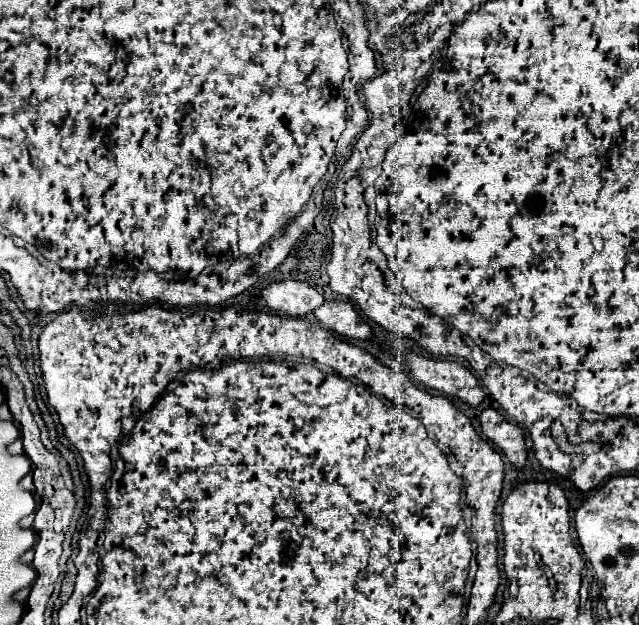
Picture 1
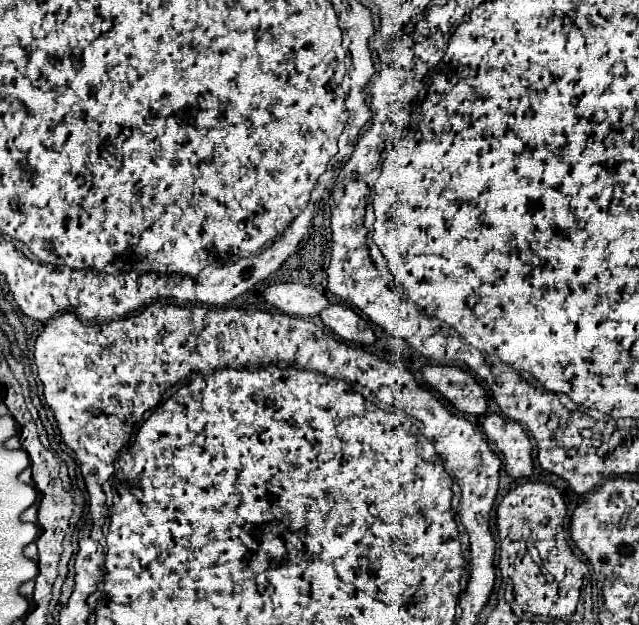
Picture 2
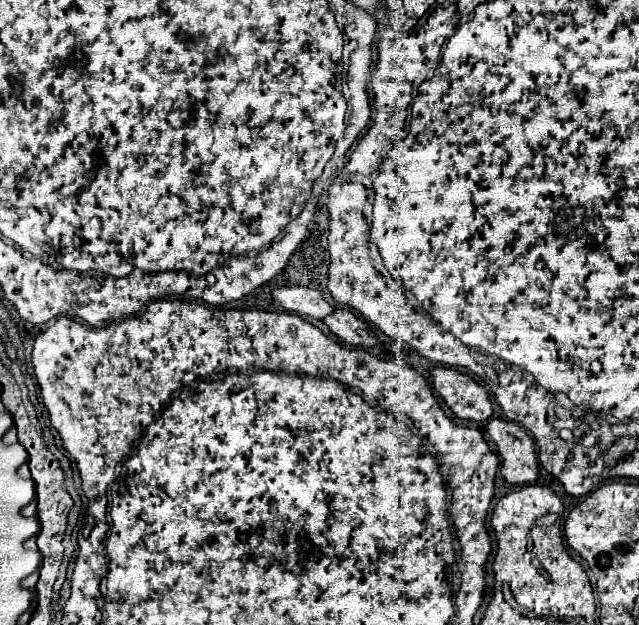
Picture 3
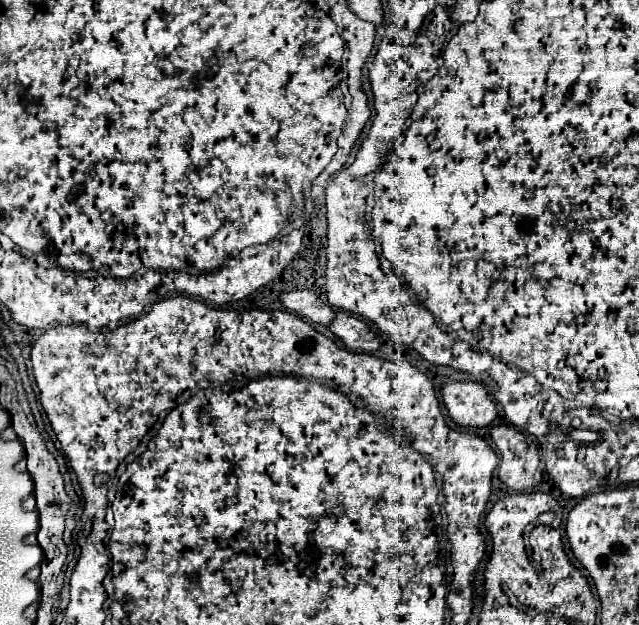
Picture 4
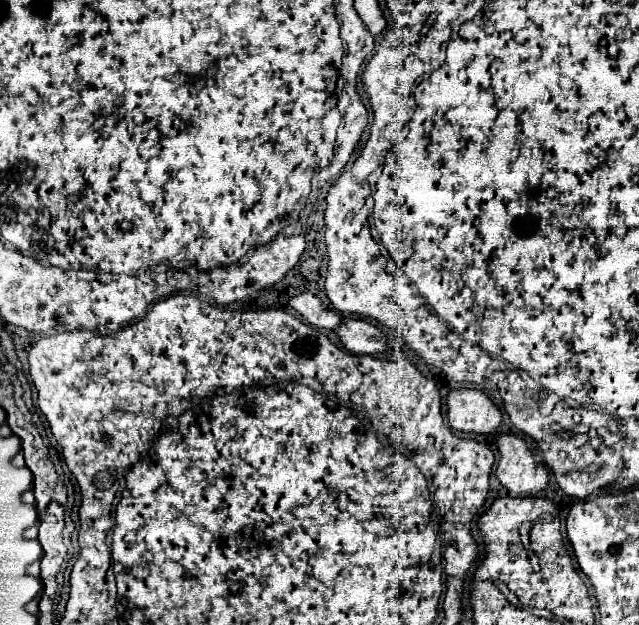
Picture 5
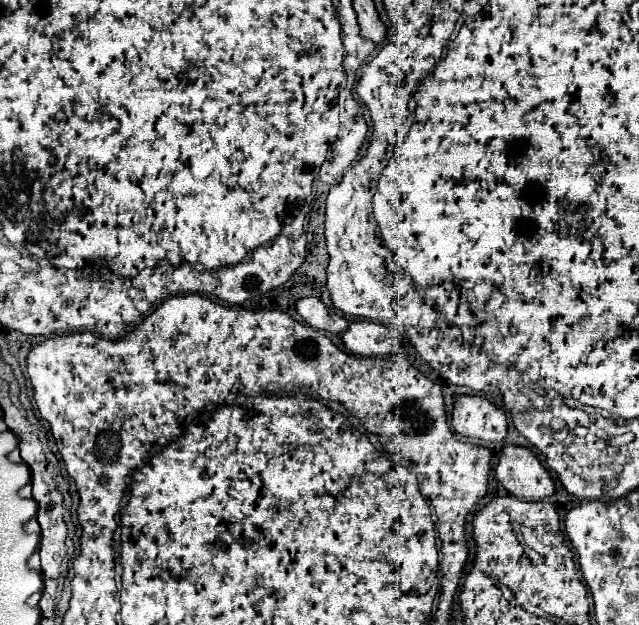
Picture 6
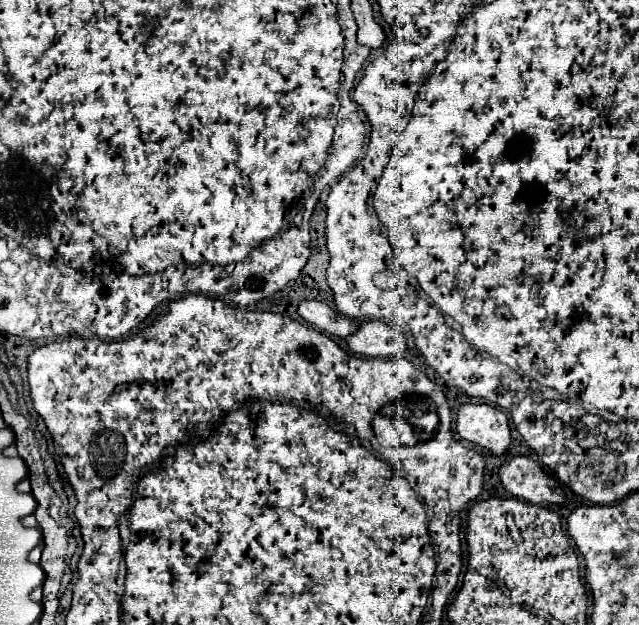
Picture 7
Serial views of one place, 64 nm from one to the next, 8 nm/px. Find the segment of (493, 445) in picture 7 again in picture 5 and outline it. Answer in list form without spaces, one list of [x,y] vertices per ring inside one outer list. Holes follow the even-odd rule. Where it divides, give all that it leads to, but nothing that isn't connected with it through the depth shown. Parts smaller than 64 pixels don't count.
[[[454,388],[448,392],[448,422],[460,432],[494,434],[502,422],[500,410],[478,388]]]

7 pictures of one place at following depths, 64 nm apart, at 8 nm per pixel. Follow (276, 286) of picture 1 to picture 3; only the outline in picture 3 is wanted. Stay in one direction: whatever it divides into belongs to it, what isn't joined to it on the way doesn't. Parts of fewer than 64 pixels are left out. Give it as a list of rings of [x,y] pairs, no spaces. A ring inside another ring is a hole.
[[[306,286],[276,288],[272,292],[272,298],[286,312],[292,312],[298,316],[310,316],[310,318],[318,318],[318,320],[322,320],[324,316],[328,316],[334,310],[318,290],[312,290]]]

